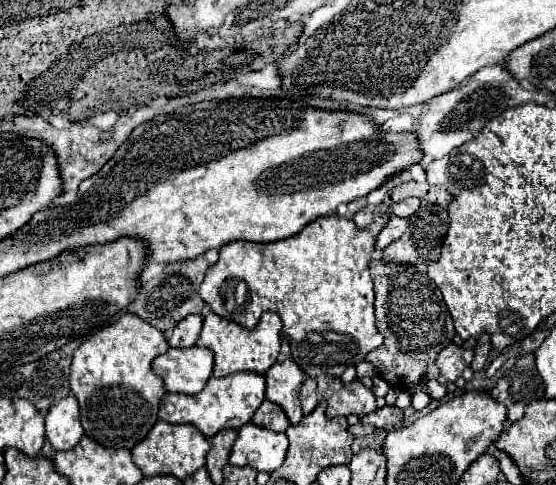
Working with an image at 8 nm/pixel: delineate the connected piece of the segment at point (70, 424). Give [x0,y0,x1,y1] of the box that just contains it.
[45,395,83,451]

